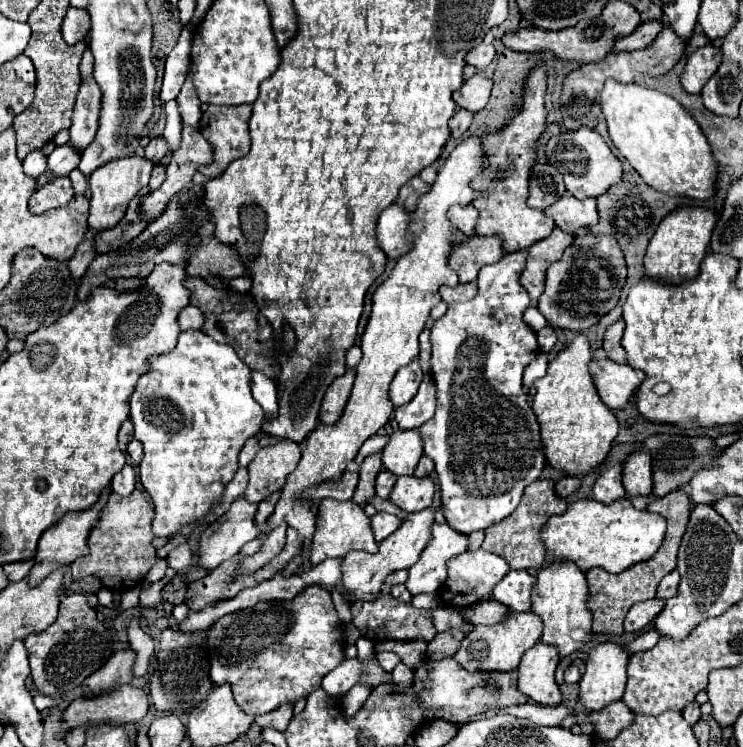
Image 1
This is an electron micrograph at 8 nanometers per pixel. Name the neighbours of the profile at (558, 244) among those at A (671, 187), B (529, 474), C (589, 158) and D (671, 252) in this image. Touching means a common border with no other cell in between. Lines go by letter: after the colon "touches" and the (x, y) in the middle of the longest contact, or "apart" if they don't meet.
A: apart
B: touches (520, 281)
C: apart
D: apart

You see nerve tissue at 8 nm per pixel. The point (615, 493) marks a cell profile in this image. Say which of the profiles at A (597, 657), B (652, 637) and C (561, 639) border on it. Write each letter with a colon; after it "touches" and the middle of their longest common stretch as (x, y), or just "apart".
A: apart
B: apart
C: apart

